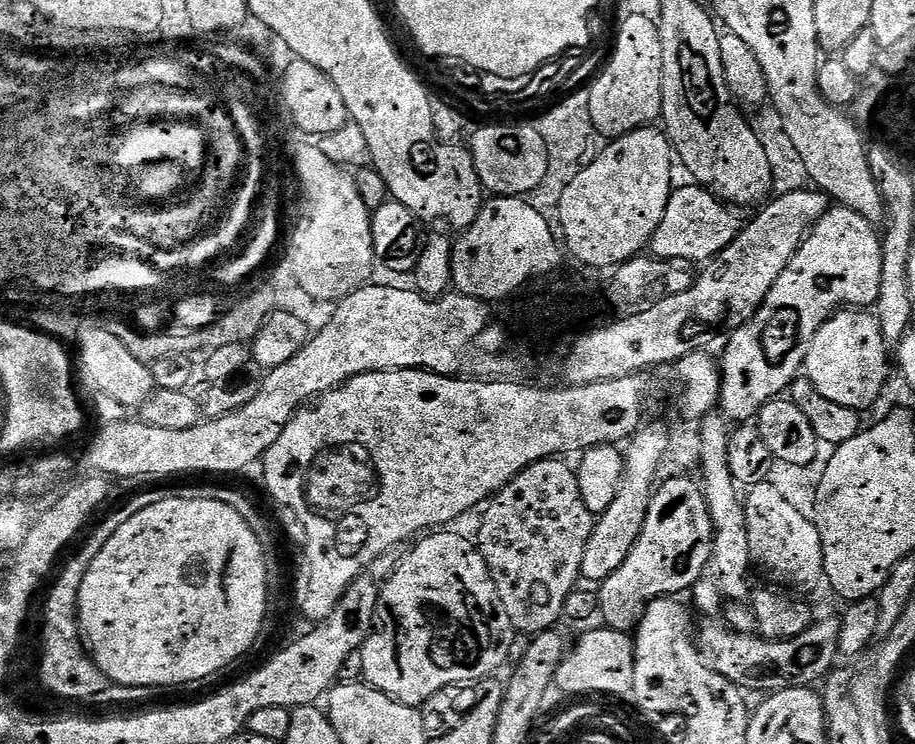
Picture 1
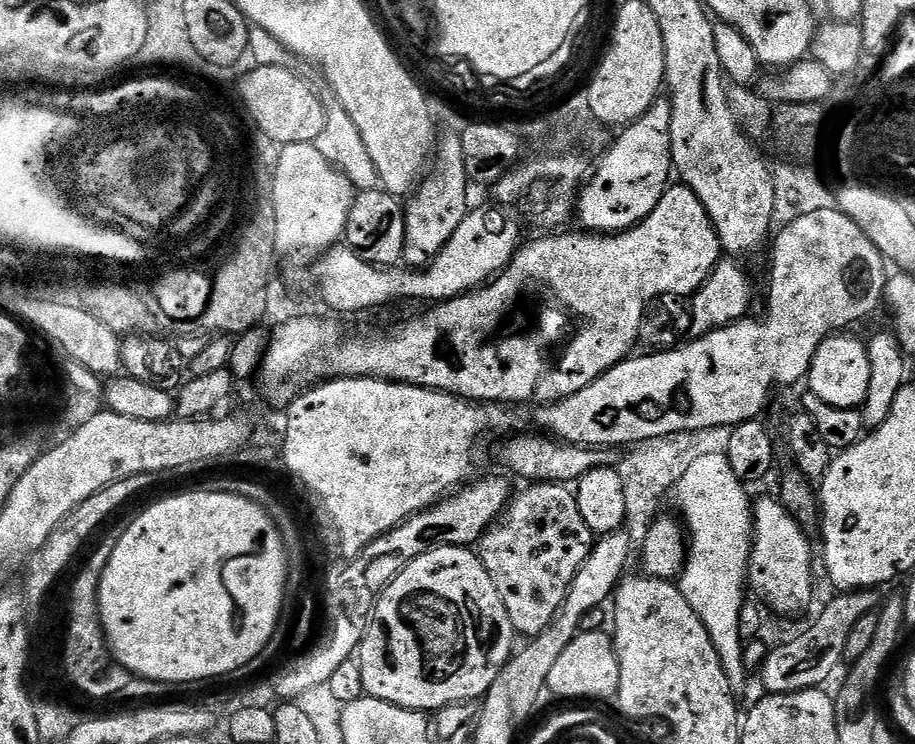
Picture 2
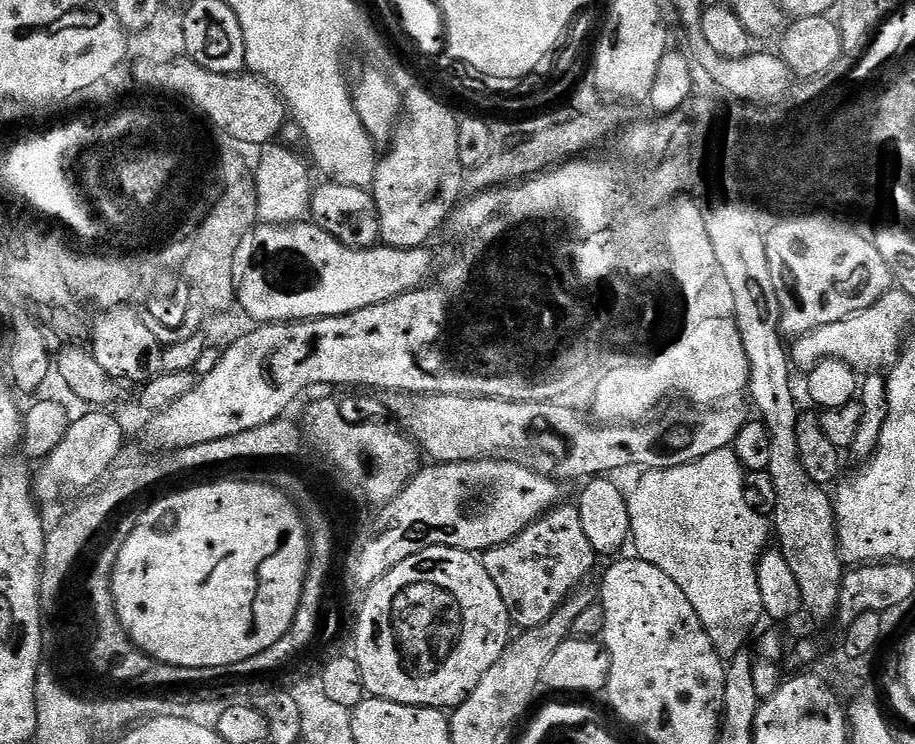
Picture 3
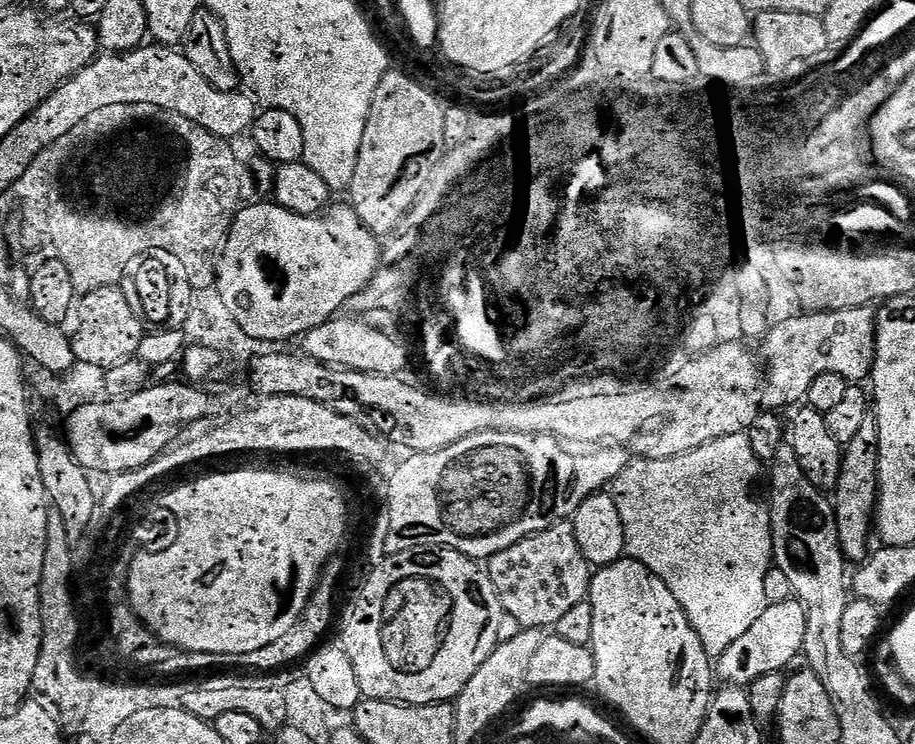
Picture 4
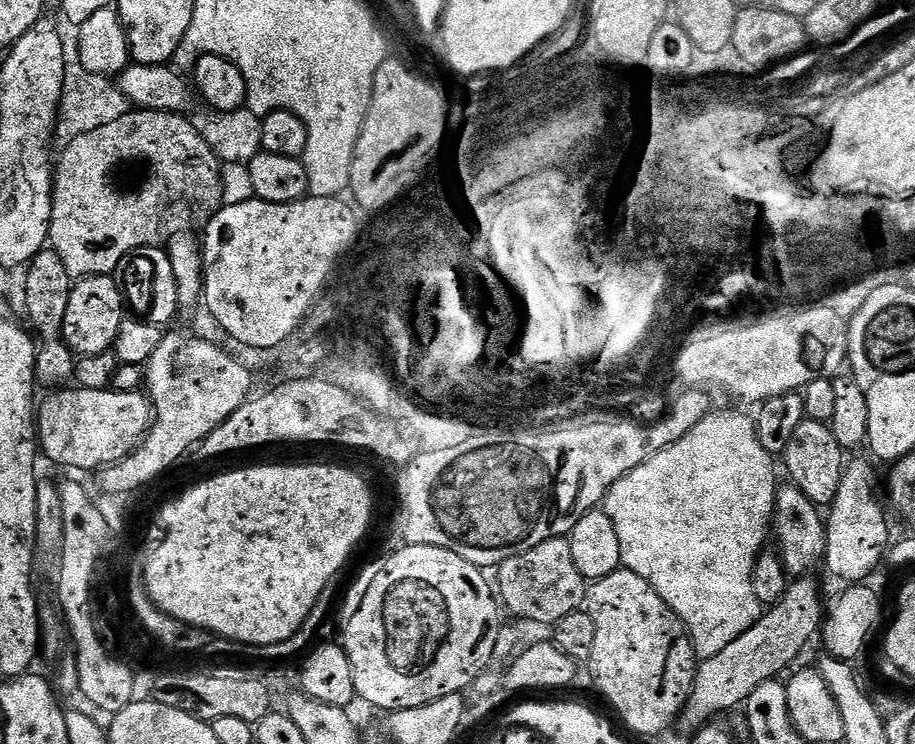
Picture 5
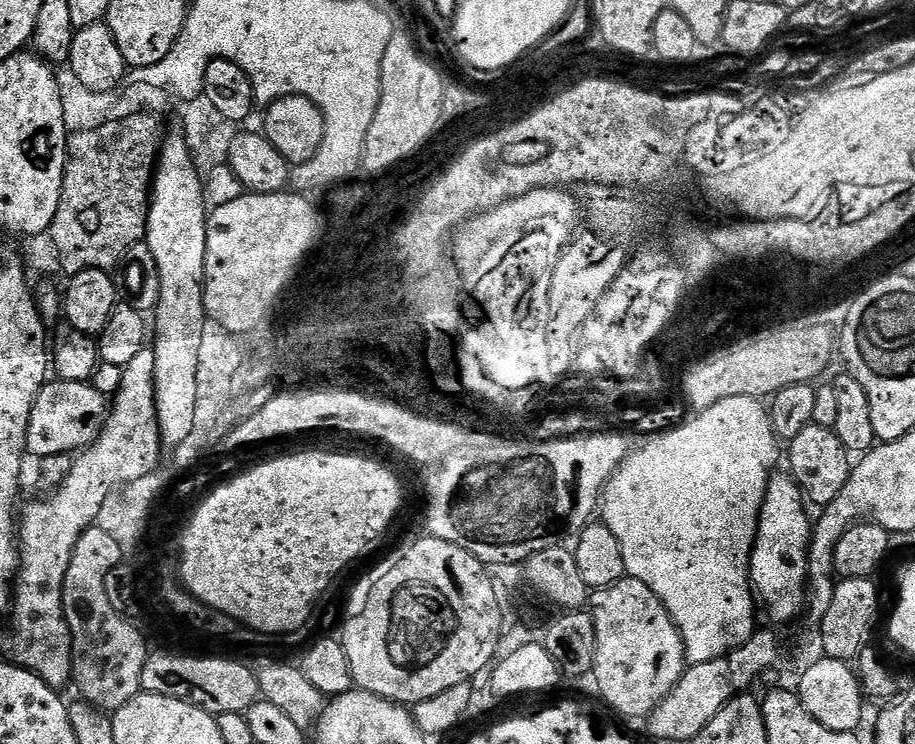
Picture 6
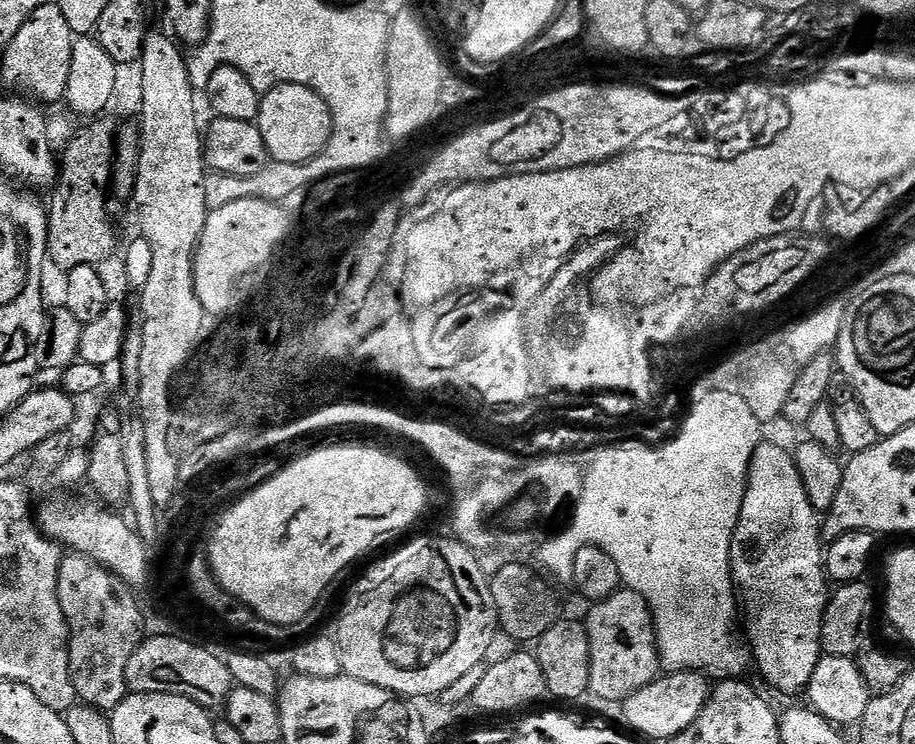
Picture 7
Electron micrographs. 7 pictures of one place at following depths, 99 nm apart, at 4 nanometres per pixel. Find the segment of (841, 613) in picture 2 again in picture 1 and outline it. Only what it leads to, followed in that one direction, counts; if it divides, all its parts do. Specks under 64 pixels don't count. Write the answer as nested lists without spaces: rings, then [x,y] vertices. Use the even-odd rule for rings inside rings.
[[[817,619],[792,640],[770,640],[759,635],[747,636],[733,632],[719,622],[706,625],[701,632],[699,629],[698,647],[704,661],[732,684],[739,684],[741,689],[749,693],[760,691],[760,694],[771,694],[787,688],[807,688],[816,686],[816,683],[819,685],[835,669],[832,667],[836,660],[841,659],[841,627],[839,619]]]

